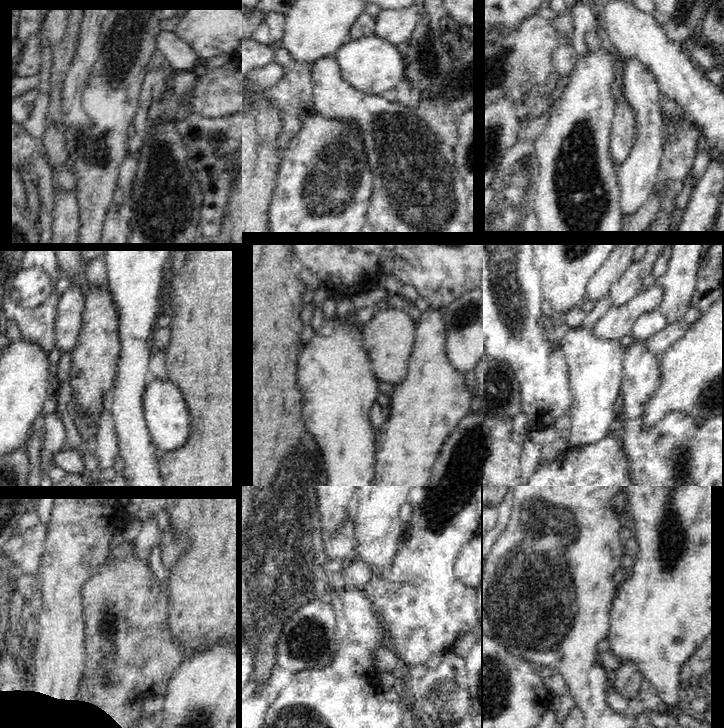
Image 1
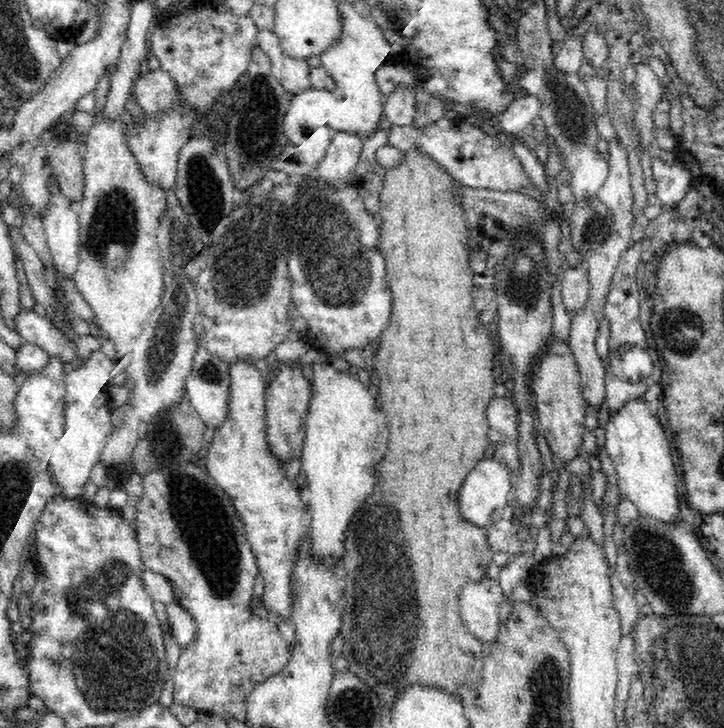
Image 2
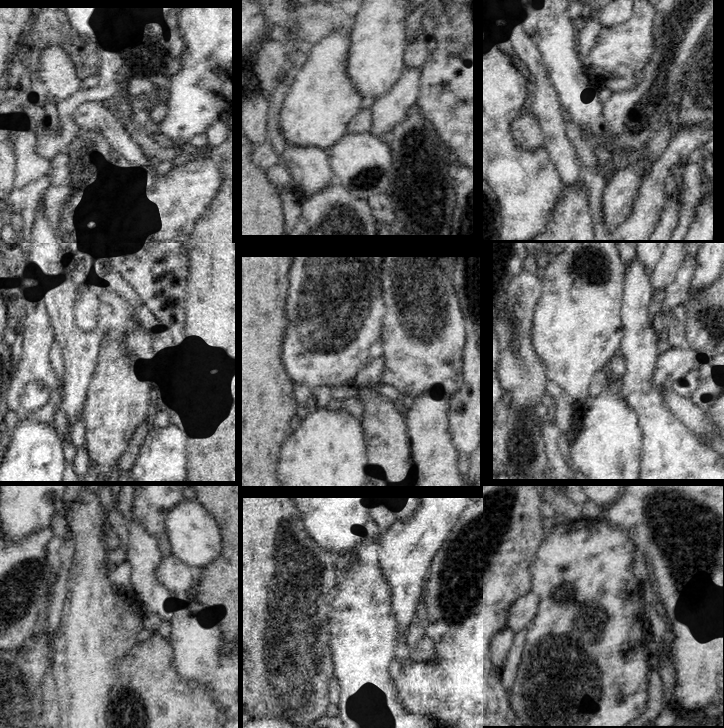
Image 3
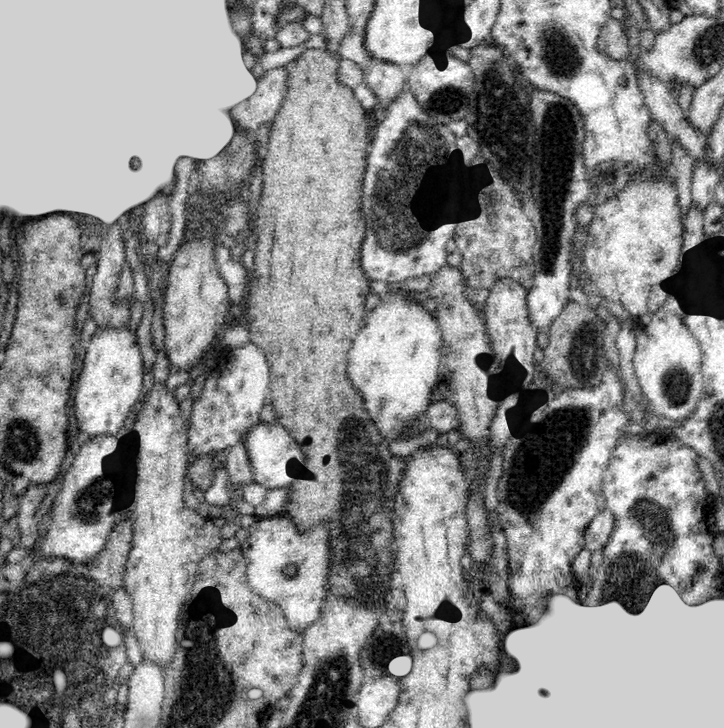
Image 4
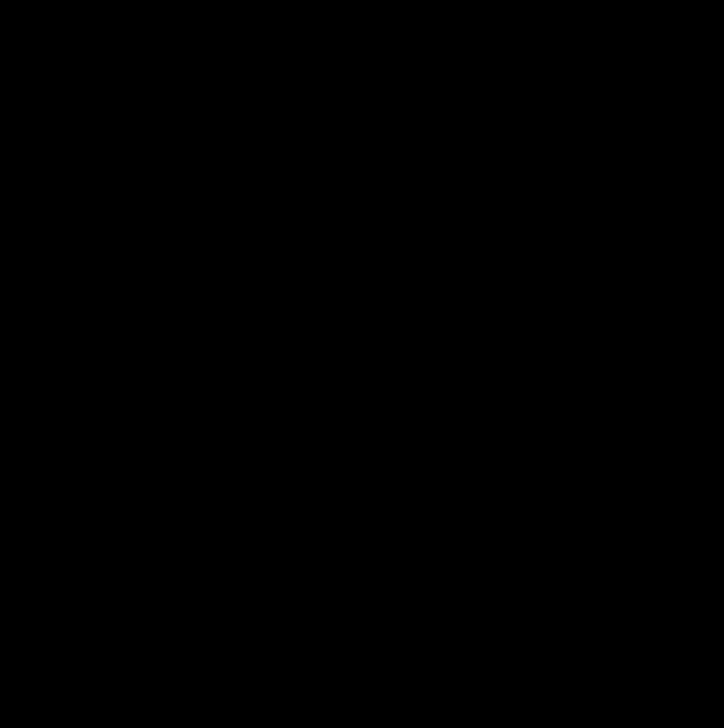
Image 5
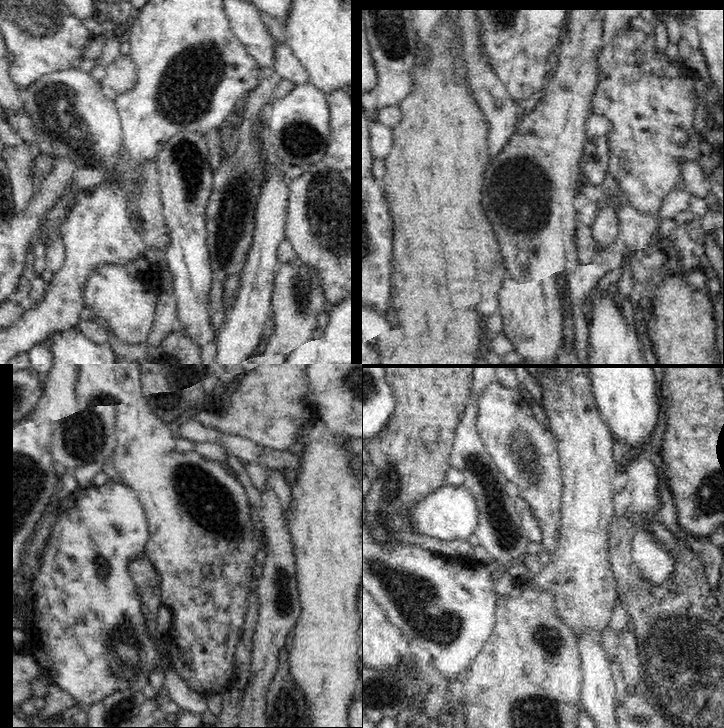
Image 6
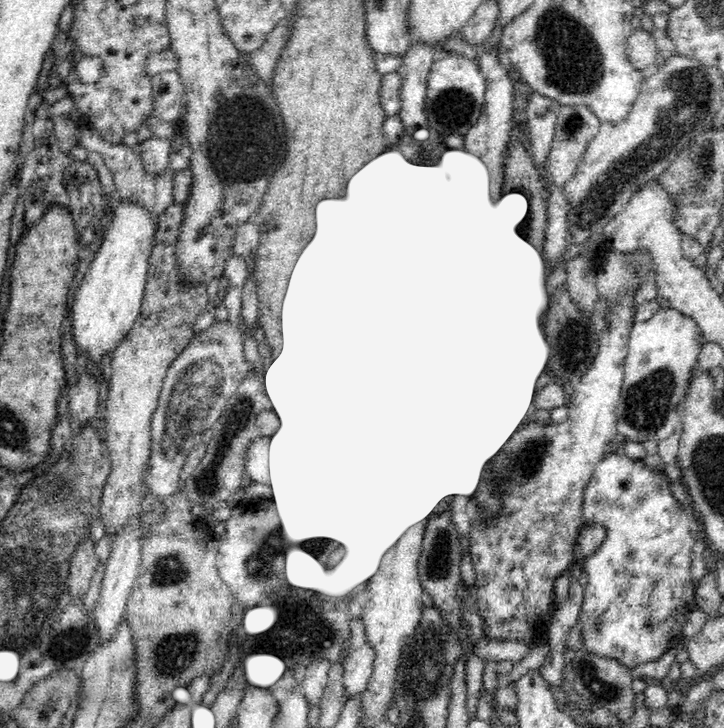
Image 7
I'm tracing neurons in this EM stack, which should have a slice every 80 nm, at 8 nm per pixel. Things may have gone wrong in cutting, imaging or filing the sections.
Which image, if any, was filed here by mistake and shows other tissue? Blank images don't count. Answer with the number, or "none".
none

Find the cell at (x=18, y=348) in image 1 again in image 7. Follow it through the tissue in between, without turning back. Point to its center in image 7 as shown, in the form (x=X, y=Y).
(x=110, y=296)

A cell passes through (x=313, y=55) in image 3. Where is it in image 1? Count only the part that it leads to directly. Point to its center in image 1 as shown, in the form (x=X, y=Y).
(x=321, y=23)

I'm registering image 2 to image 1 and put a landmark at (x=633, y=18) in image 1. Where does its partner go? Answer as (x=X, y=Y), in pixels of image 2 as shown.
(x=69, y=66)

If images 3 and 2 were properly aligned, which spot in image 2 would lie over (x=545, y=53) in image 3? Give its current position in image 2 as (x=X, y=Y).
(x=128, y=7)

